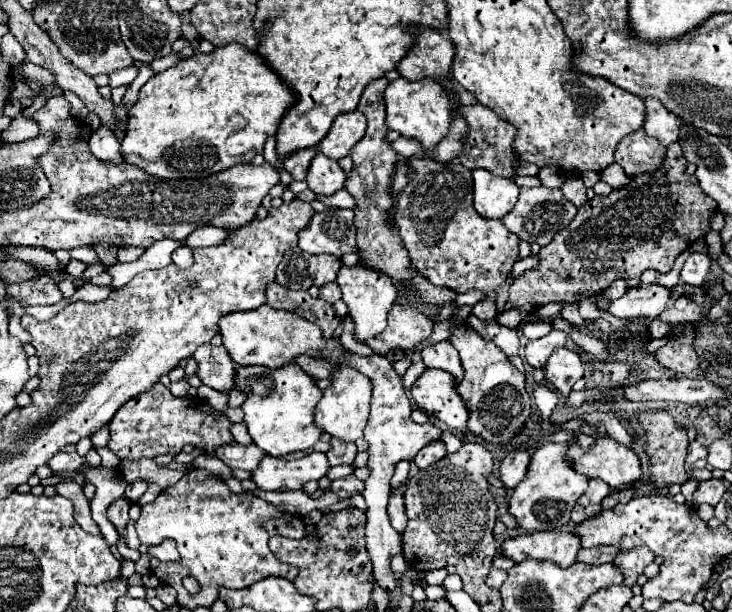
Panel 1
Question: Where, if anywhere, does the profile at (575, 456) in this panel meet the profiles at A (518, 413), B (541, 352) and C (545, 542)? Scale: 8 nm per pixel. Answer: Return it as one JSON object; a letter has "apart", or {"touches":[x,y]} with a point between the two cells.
{"A":"apart","B":"apart","C":"apart"}

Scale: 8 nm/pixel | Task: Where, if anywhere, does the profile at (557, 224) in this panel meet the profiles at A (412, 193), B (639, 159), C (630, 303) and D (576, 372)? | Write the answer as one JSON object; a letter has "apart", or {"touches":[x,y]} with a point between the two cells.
{"A":{"touches":[509,230]},"B":"apart","C":"apart","D":"apart"}

